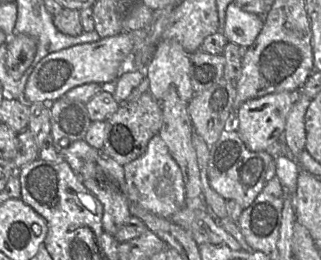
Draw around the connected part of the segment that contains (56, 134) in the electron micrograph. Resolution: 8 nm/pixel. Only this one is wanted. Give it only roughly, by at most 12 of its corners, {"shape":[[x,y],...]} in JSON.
{"shape":[[63,96],[49,105],[58,149],[84,140],[92,123],[85,104]]}

